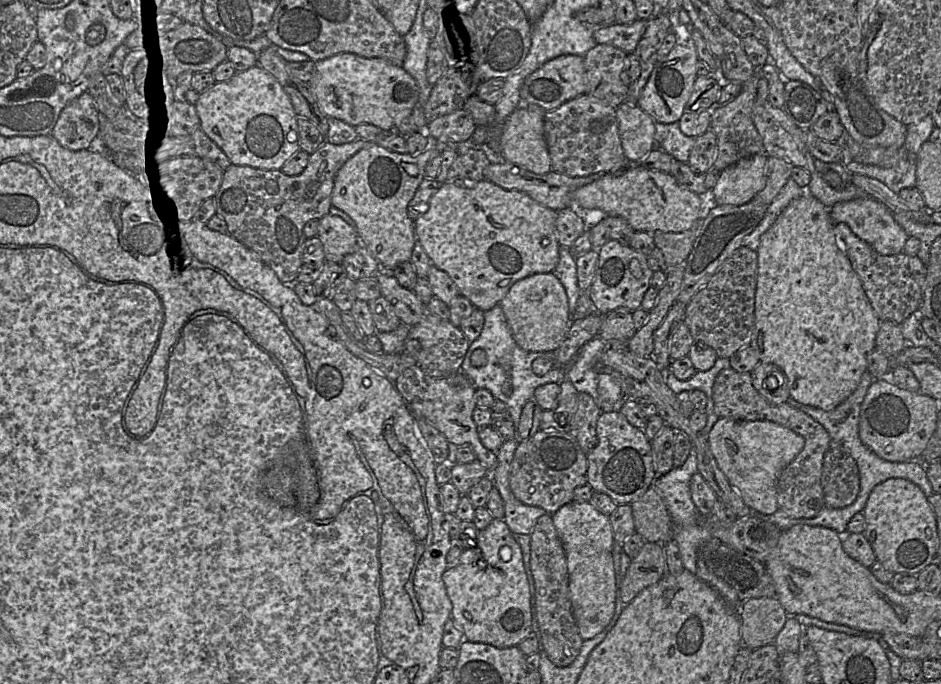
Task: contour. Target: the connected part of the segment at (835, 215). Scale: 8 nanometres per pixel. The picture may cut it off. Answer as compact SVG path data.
M870 196L836 203L829 209L829 214L834 223L847 224L856 236L866 241L877 253L883 256L901 253L909 238L895 221L892 213L881 202Z

